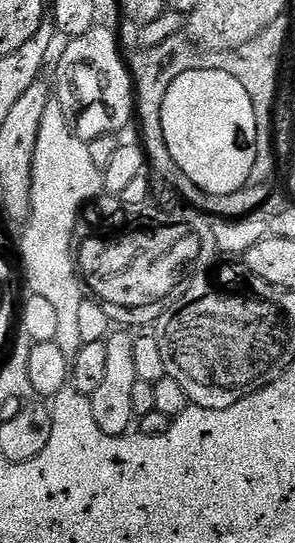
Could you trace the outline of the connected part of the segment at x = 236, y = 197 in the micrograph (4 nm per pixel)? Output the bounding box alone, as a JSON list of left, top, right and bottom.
[129,36,277,218]

